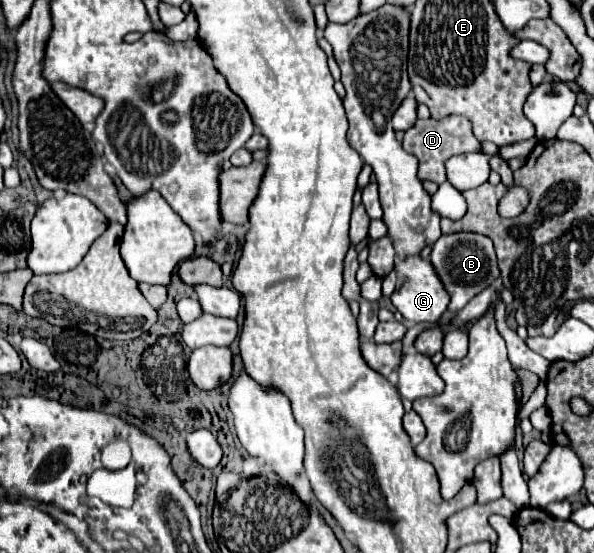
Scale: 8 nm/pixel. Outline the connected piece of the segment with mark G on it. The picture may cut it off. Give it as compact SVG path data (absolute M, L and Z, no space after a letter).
M409 256L409 258L397 258L397 262L407 264L407 276L401 284L401 288L397 288L391 294L391 302L393 306L403 314L405 320L409 322L437 322L443 312L447 310L449 304L449 296L447 290L443 288L433 264L429 260L425 260L423 256Z

